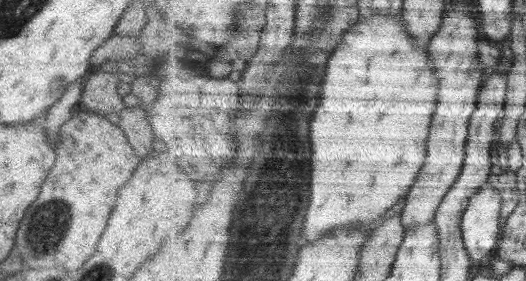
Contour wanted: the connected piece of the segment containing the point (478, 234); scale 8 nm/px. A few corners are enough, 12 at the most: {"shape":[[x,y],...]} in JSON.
{"shape":[[490,182],[470,199],[462,226],[474,264],[500,240],[502,192]]}

